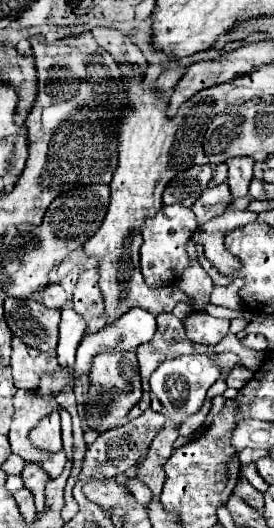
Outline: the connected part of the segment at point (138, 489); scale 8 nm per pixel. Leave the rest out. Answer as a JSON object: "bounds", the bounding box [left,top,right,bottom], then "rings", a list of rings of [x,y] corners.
{"bounds":[131,479,153,507],"rings":[[[131,479],[133,483],[131,483],[131,493],[133,493],[133,497],[143,505],[143,507],[147,507],[151,501],[153,501],[153,493],[147,489],[147,485],[143,485],[139,479]]]}

